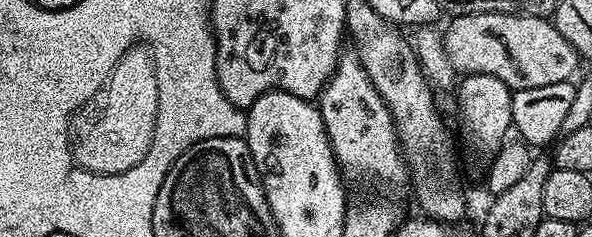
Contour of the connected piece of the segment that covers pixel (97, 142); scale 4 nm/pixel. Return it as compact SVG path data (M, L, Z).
M146 46L131 47L108 77L106 85L73 116L71 153L76 164L94 175L115 175L133 169L149 153L159 120L159 70Z

